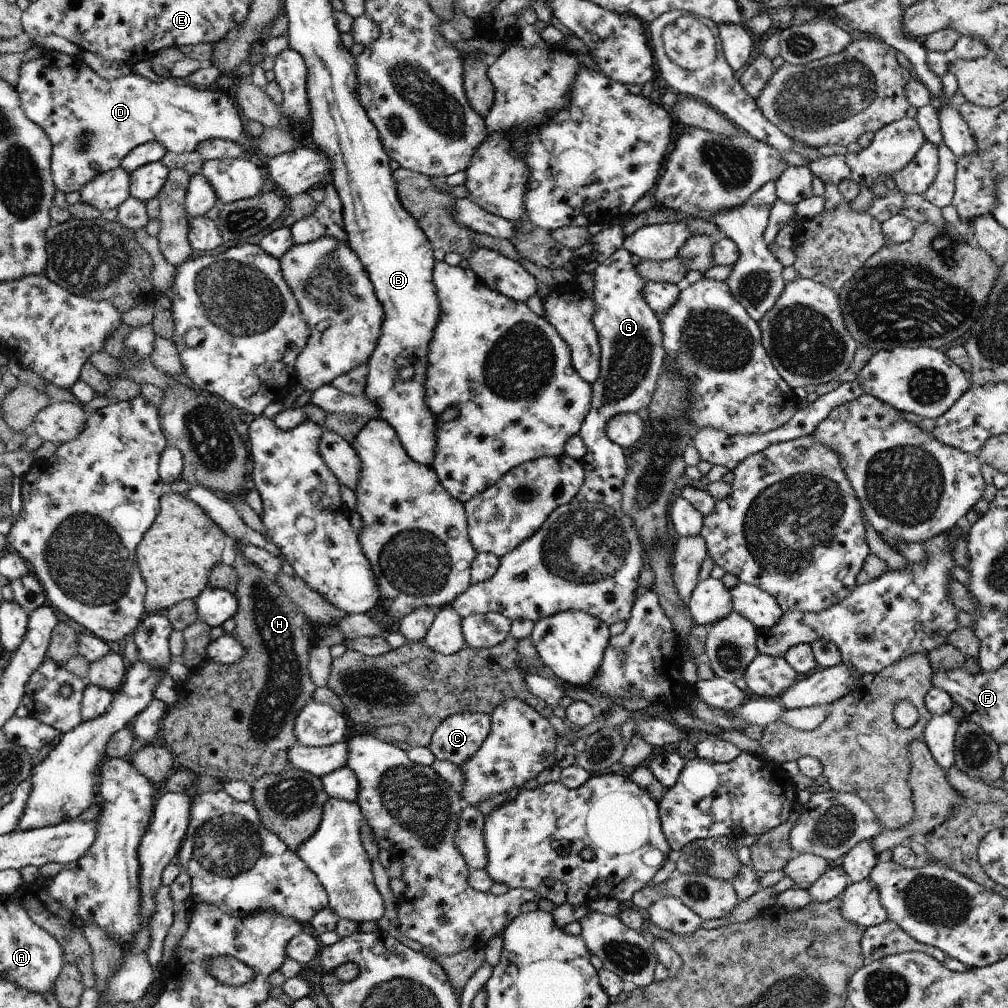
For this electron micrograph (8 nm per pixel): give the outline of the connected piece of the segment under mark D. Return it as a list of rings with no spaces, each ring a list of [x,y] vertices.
[[[50,50],[20,66],[16,86],[25,114],[42,130],[46,130],[46,134],[50,134],[50,142],[54,142],[53,181],[57,190],[63,193],[80,191],[101,173],[120,167],[130,152],[147,142],[160,142],[169,152],[188,153],[209,140],[232,140],[253,159],[262,161],[254,139],[247,132],[242,134],[242,118],[234,102],[222,92],[194,88],[192,84],[184,84],[184,81],[171,76],[162,82],[152,82],[134,73],[116,80],[106,80],[84,62],[81,55],[74,57]]]

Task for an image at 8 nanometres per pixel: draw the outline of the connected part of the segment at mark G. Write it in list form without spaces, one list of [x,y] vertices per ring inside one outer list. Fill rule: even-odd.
[[[622,247],[593,270],[594,288],[591,292],[596,312],[592,324],[601,346],[600,376],[591,384],[592,408],[579,432],[587,453],[580,460],[585,481],[575,499],[578,502],[596,502],[610,508],[618,508],[621,503],[622,486],[629,468],[625,450],[608,438],[606,424],[614,416],[636,414],[650,404],[666,358],[660,319],[642,294],[647,280],[638,274],[635,265],[634,256]]]

